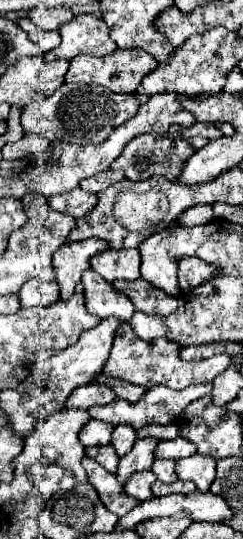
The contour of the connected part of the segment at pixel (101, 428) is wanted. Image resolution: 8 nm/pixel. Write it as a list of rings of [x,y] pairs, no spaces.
[[[91,419],[79,433],[79,439],[85,447],[93,447],[93,445],[109,445],[111,441],[111,431],[113,427],[101,421]]]

